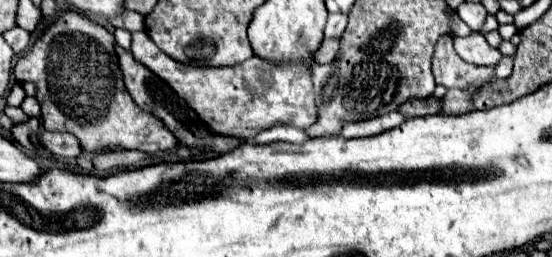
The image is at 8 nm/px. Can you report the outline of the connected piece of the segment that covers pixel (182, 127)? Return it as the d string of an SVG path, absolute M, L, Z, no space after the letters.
M116 47L116 53L118 53L118 59L120 59L120 69L122 69L122 75L124 75L124 83L126 83L126 89L130 93L130 97L134 99L134 103L146 111L146 113L152 113L154 117L158 117L176 137L182 145L188 145L192 149L198 149L198 151L206 151L206 153L228 153L232 149L236 149L238 145L246 143L242 139L236 139L236 137L224 137L224 135L216 135L212 133L204 121L200 121L200 117L186 105L184 99L178 97L176 91L172 91L168 87L168 83L160 81L160 77L156 77L148 67L136 63L132 59L132 53L122 49L122 47Z

